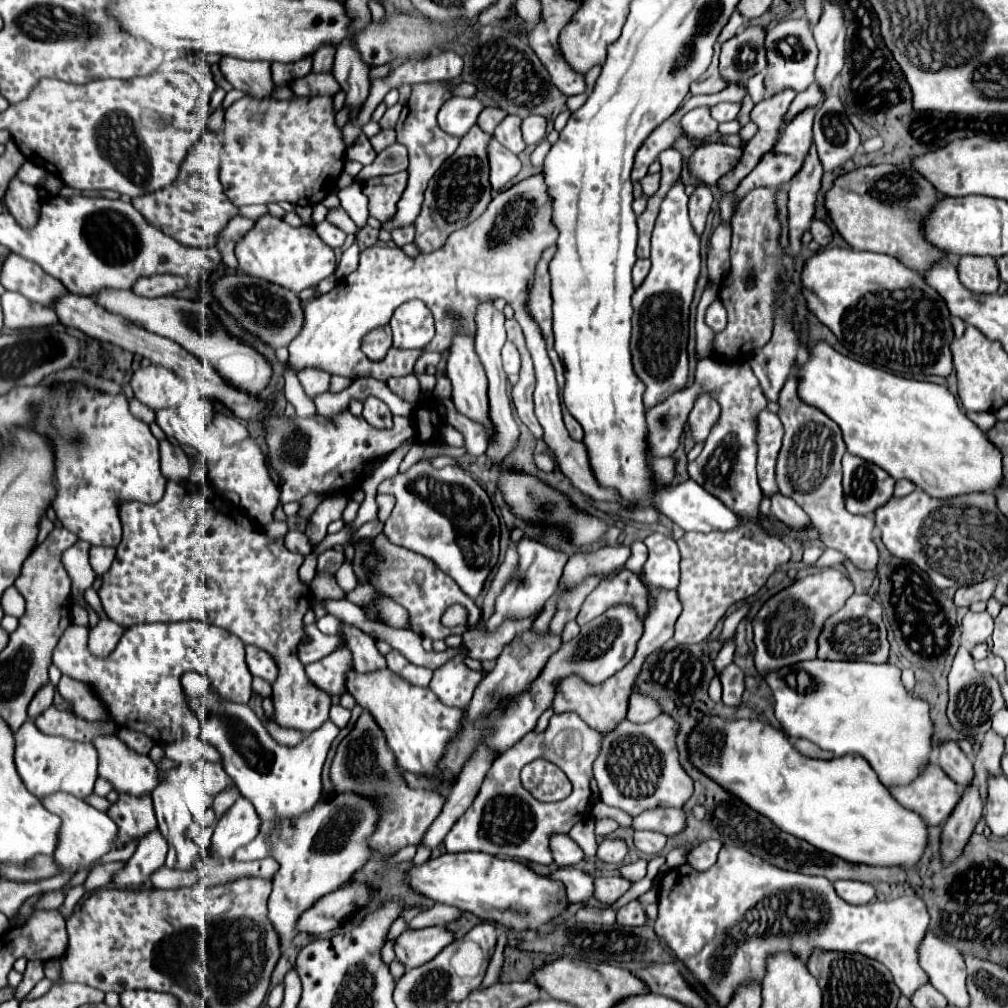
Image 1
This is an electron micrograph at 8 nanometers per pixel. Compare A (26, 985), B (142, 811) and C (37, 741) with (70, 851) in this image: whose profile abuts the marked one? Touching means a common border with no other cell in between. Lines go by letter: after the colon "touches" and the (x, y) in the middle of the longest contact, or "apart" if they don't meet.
A: apart
B: touches (115, 825)
C: touches (64, 791)

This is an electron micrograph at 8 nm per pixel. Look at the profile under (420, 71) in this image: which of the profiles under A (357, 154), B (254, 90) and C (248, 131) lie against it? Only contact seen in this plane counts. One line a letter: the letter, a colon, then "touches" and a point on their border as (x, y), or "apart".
A: touches (354, 139)
B: apart
C: touches (342, 139)

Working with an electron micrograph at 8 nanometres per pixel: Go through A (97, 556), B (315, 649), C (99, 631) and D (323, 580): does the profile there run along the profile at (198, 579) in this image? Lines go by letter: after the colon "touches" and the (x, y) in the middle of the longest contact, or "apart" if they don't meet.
A: touches (111, 562)
B: touches (298, 647)
C: touches (116, 623)
D: touches (311, 592)

